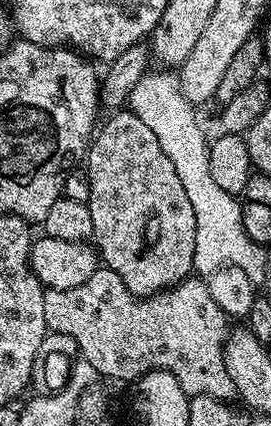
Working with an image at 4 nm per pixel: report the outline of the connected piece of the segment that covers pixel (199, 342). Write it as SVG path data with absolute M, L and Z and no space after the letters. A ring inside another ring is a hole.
M100 266L94 274L90 274L87 282L82 282L82 286L74 286L70 290L47 289L44 293L44 305L49 332L70 334L70 338L74 338L76 343L77 353L94 366L100 378L109 376L112 380L136 382L148 372L168 371L174 374L189 398L209 396L229 402L237 399L224 357L224 343L230 331L230 320L220 309L218 302L214 302L203 279L189 278L165 292L138 298L130 290L126 290L126 282L122 282L122 278L114 274L114 270Z

